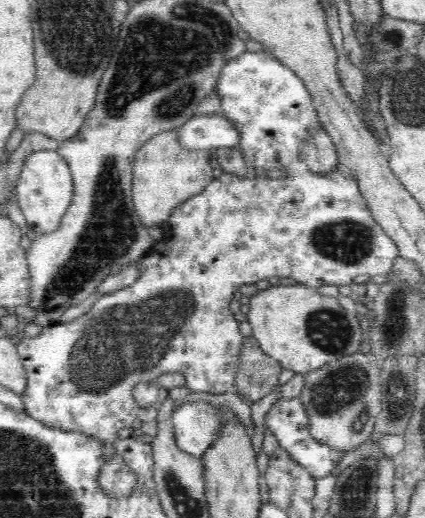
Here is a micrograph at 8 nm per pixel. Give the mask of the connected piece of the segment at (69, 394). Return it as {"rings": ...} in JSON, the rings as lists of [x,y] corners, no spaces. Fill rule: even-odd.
{"rings":[[[337,164],[333,169],[328,169],[325,173],[318,173],[313,172],[311,173],[311,170],[307,169],[307,173],[303,173],[303,175],[297,175],[296,173],[289,173],[289,177],[285,177],[285,179],[280,179],[280,177],[274,177],[274,179],[267,179],[267,177],[242,177],[238,175],[233,175],[229,173],[223,173],[219,177],[214,178],[207,187],[205,187],[205,190],[203,192],[199,192],[198,195],[190,196],[189,199],[183,200],[180,204],[175,206],[173,208],[173,211],[170,212],[169,219],[165,221],[162,225],[162,229],[164,233],[166,234],[166,238],[164,239],[164,248],[161,249],[161,252],[159,254],[159,257],[155,257],[155,259],[151,259],[153,255],[149,255],[149,257],[143,257],[141,261],[141,273],[139,273],[139,277],[130,284],[127,287],[120,288],[117,291],[114,292],[108,292],[105,295],[102,295],[93,303],[92,307],[90,308],[90,311],[87,311],[84,315],[81,315],[69,322],[57,322],[56,324],[52,324],[51,326],[48,326],[47,328],[44,328],[37,337],[33,338],[22,338],[19,340],[19,343],[16,344],[16,348],[18,351],[18,354],[20,355],[21,361],[24,363],[25,372],[27,372],[27,379],[28,379],[28,389],[25,390],[24,394],[21,394],[21,399],[23,400],[23,404],[25,404],[25,413],[29,414],[30,416],[33,416],[33,418],[40,420],[41,423],[48,424],[49,427],[56,427],[56,428],[64,428],[65,431],[78,431],[78,432],[84,432],[86,436],[93,436],[96,437],[98,440],[101,441],[113,441],[116,440],[117,432],[121,431],[123,427],[131,427],[133,421],[137,419],[137,412],[140,408],[137,400],[133,397],[133,390],[134,387],[141,382],[153,382],[155,379],[157,379],[160,375],[167,374],[167,373],[182,373],[185,376],[186,379],[186,386],[191,389],[192,392],[209,392],[211,394],[220,394],[225,392],[232,392],[234,389],[234,381],[236,378],[237,370],[240,366],[240,351],[242,348],[242,343],[244,340],[244,337],[240,334],[239,325],[240,322],[235,320],[233,316],[233,312],[231,312],[230,309],[228,309],[228,304],[231,299],[233,299],[233,293],[235,291],[239,290],[239,287],[241,285],[247,284],[255,284],[255,281],[261,281],[261,279],[269,280],[269,277],[292,277],[293,279],[297,280],[297,284],[305,284],[309,288],[316,289],[318,287],[321,287],[322,285],[350,285],[357,277],[357,275],[368,275],[371,276],[378,276],[383,275],[390,271],[394,259],[397,259],[398,255],[398,247],[395,241],[389,237],[384,232],[384,229],[376,222],[376,219],[373,217],[372,211],[370,208],[367,207],[366,201],[364,197],[361,194],[360,188],[358,187],[357,181],[348,175],[348,172],[340,165]]]}

